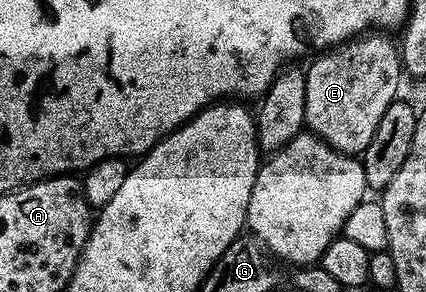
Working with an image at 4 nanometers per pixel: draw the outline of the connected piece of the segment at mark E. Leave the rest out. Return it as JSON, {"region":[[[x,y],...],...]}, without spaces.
{"region":[[[367,35],[364,39],[360,37],[352,38],[350,41],[342,45],[336,45],[322,53],[316,54],[315,59],[311,63],[311,68],[306,68],[305,74],[305,127],[312,135],[316,135],[318,139],[323,139],[335,151],[342,151],[345,155],[362,156],[364,149],[369,145],[369,141],[373,141],[373,133],[377,133],[377,121],[381,121],[381,117],[385,114],[385,109],[389,109],[391,103],[396,102],[395,94],[397,93],[397,81],[401,74],[401,60],[394,42],[390,43],[387,39],[382,39],[379,35]]]}

